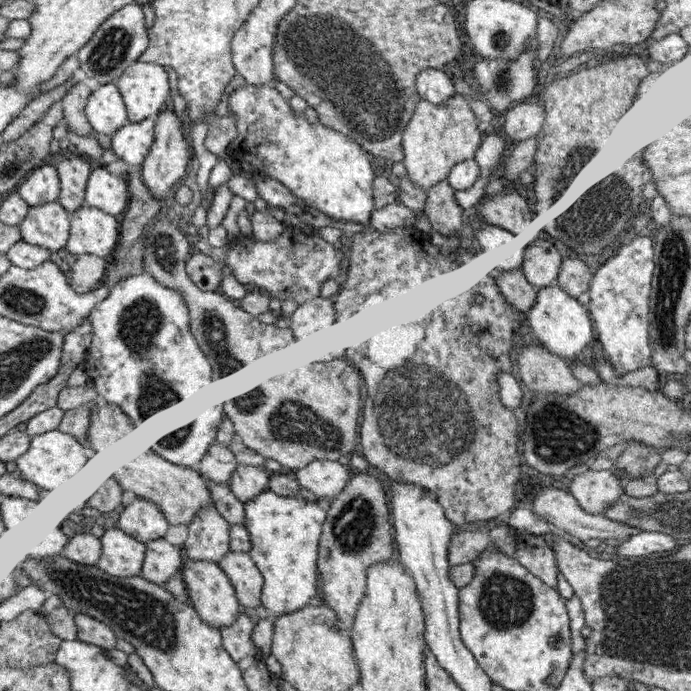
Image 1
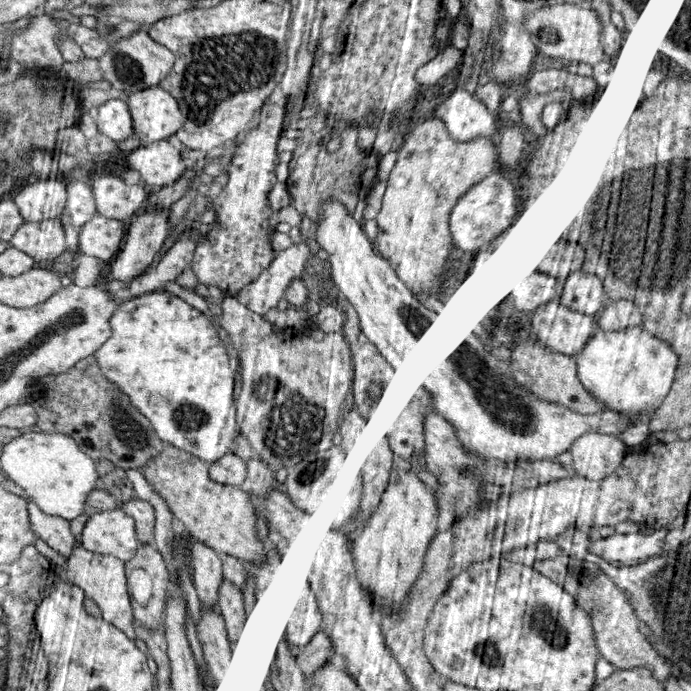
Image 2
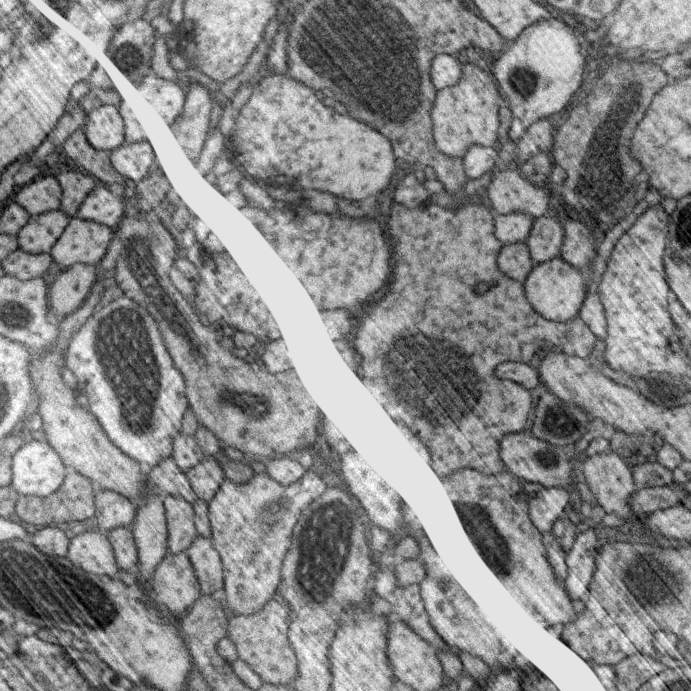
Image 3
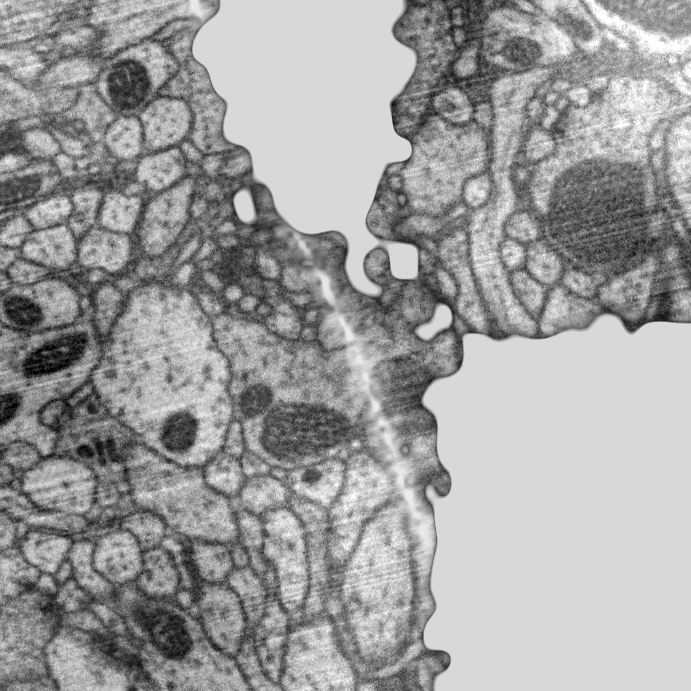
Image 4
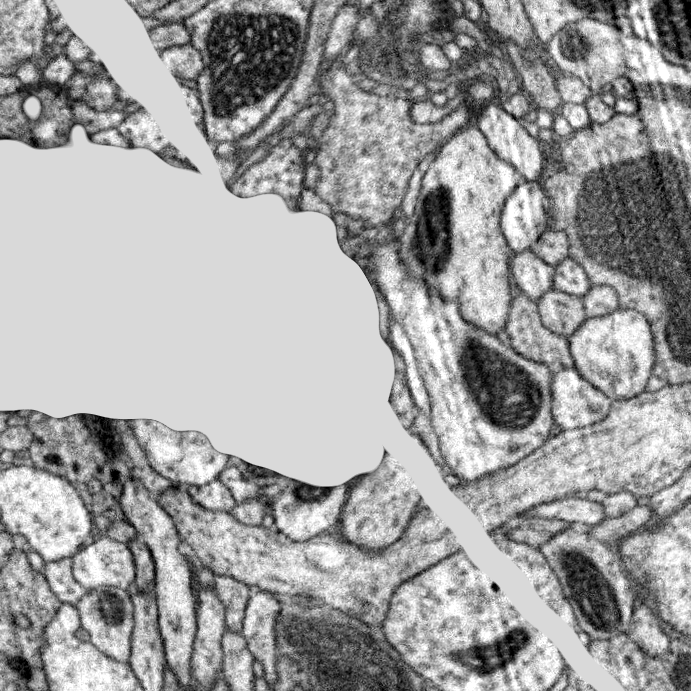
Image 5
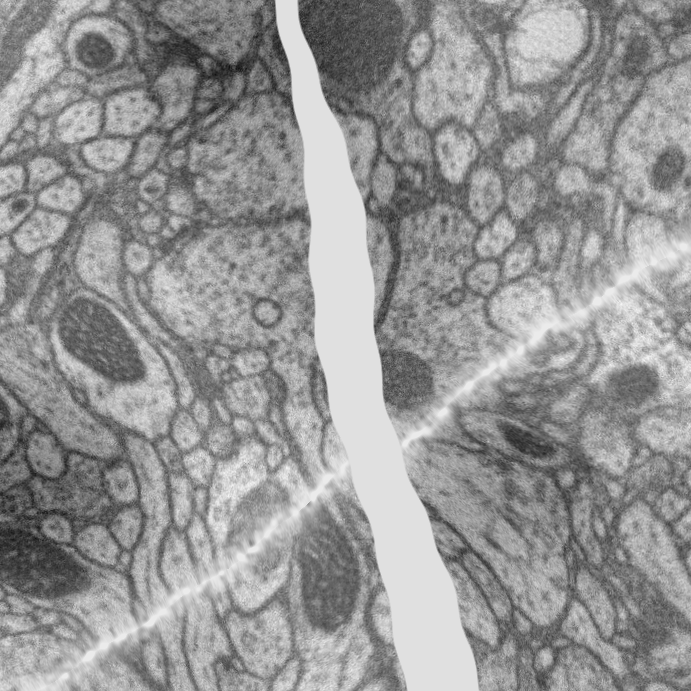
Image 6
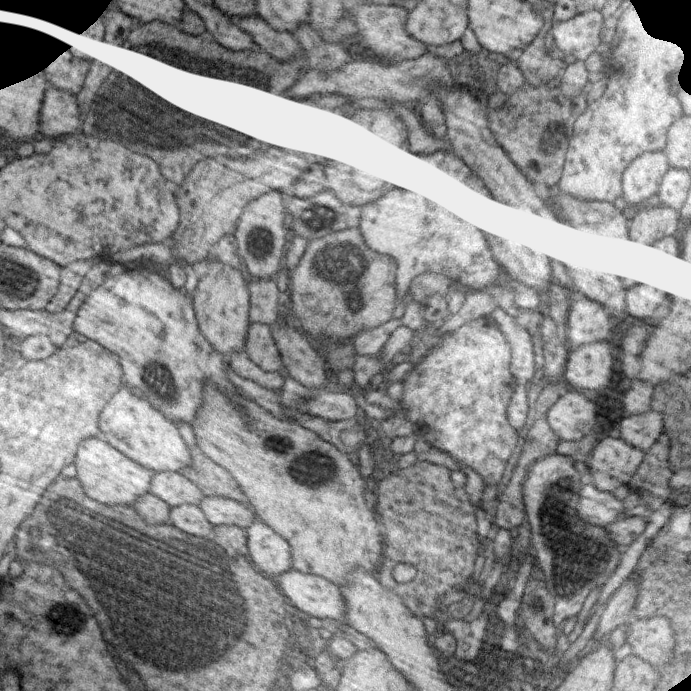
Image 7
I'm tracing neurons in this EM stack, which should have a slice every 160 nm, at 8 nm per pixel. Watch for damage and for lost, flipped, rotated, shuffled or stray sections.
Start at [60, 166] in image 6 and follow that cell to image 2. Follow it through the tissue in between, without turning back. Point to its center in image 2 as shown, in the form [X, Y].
[81, 206]

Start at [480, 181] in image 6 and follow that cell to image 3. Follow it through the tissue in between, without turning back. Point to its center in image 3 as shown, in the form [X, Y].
[508, 193]

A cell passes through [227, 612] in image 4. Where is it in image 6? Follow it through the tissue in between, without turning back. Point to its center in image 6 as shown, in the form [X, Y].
[177, 570]

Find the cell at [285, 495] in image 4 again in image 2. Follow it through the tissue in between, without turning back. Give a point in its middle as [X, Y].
[328, 561]

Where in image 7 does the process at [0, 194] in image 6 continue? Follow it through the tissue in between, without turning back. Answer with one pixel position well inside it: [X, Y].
[642, 299]

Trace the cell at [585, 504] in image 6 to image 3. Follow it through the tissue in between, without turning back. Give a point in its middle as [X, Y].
[580, 562]

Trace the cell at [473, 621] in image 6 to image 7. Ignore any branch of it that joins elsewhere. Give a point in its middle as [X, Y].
[60, 115]

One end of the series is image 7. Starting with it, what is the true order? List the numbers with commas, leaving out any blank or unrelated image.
7, 5, 2, 4, 1, 3, 6

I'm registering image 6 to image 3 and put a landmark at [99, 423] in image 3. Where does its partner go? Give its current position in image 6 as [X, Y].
[101, 420]

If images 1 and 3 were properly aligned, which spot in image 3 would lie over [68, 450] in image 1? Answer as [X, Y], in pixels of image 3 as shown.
[55, 474]

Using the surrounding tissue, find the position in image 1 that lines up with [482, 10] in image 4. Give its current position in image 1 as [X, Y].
[477, 5]

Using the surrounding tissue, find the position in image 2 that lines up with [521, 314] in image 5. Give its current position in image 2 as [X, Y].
[524, 338]

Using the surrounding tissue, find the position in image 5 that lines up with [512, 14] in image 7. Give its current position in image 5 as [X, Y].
[46, 523]

